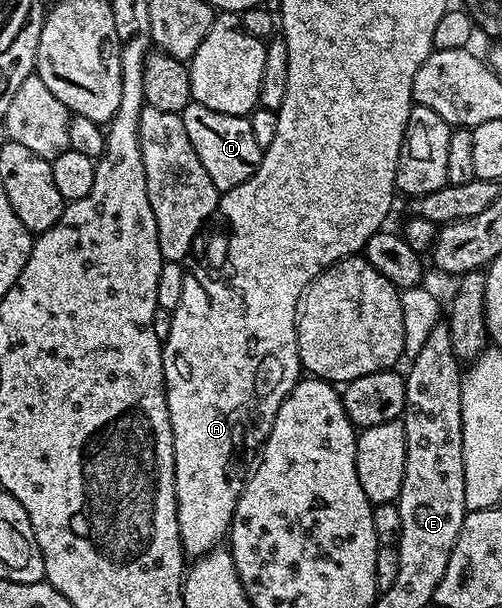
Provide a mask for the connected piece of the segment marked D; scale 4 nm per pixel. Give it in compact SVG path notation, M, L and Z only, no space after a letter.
M193 100L182 109L181 116L184 120L184 132L188 132L188 140L192 140L192 148L196 148L196 156L200 156L204 172L208 172L208 177L212 179L212 184L216 184L219 192L244 184L244 180L248 180L256 172L264 148L256 144L249 117L225 115Z

